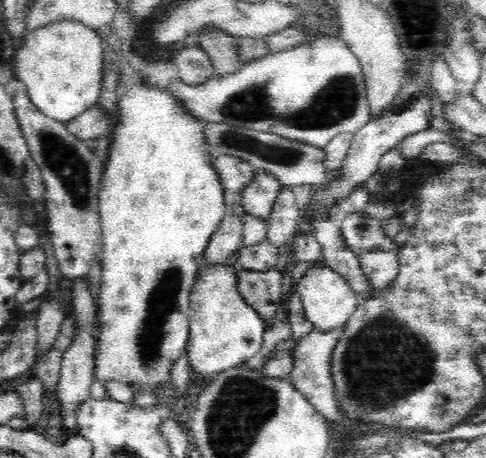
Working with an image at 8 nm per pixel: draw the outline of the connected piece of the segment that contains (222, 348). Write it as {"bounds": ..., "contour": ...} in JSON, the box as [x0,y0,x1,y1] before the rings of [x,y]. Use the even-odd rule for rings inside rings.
{"bounds":[186,265,266,376],"contour":[[[226,265],[209,266],[208,271],[199,273],[199,279],[190,295],[189,336],[186,346],[187,359],[192,371],[203,376],[216,376],[230,369],[244,366],[250,359],[256,357],[262,349],[262,337],[266,331],[264,318],[250,307],[240,296],[238,269]]]}

